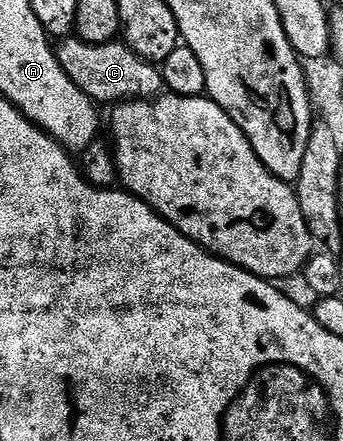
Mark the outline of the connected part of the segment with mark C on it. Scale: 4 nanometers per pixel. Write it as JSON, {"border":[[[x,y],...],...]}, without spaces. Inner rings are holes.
{"border":[[[66,37],[56,44],[55,50],[63,71],[97,105],[116,105],[130,99],[156,99],[166,90],[160,66],[139,57],[123,41],[84,43],[82,39]]]}

